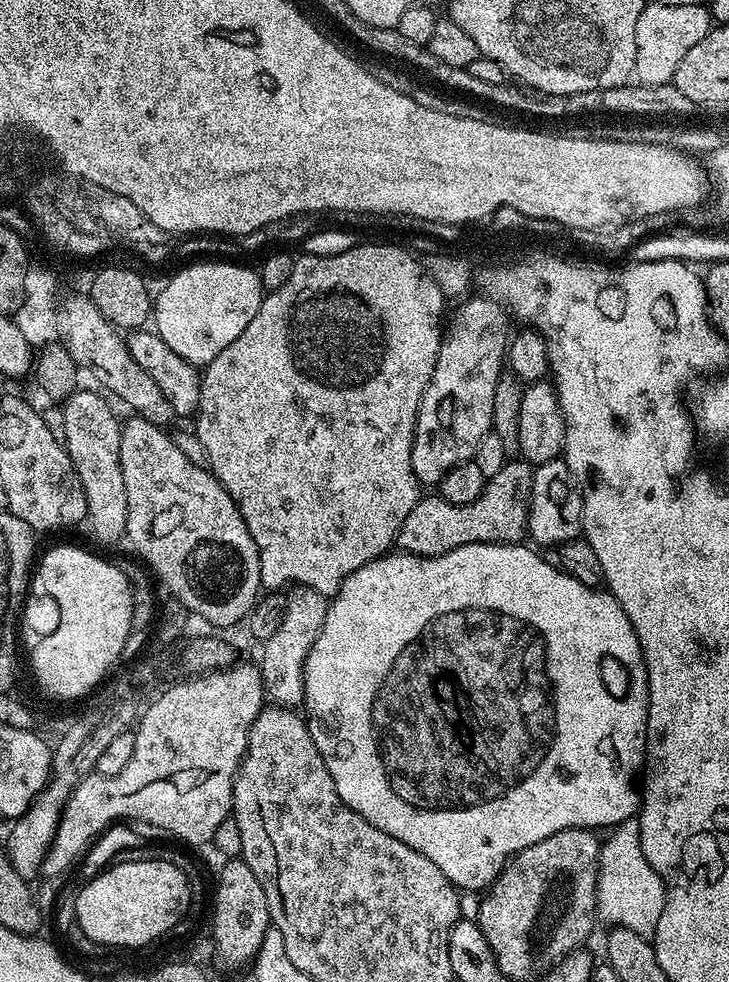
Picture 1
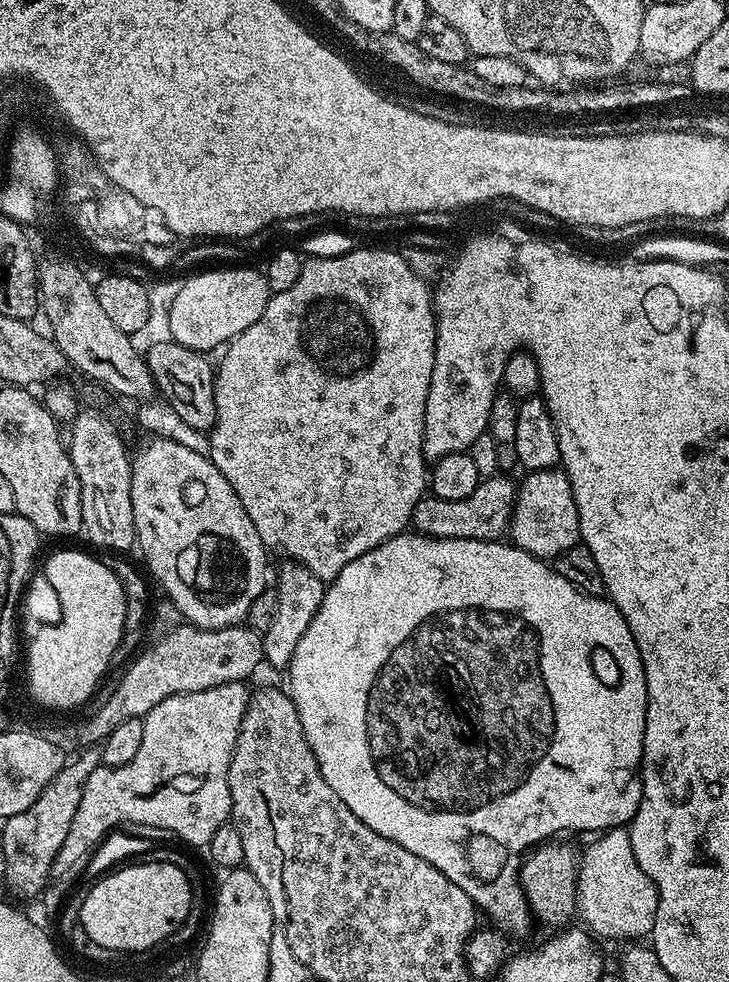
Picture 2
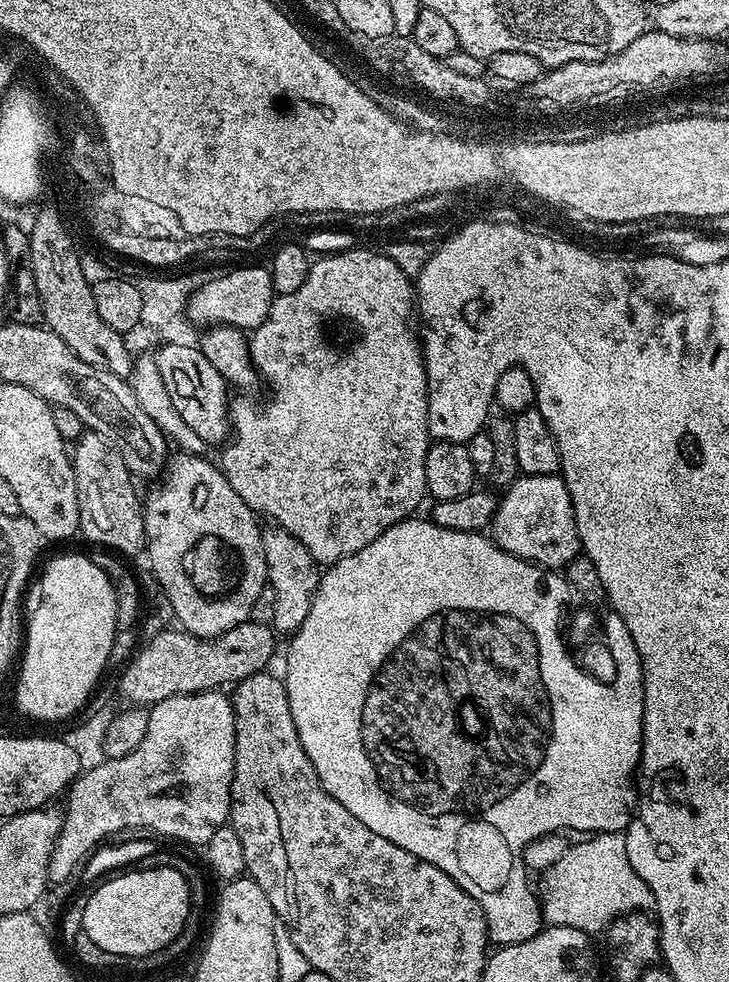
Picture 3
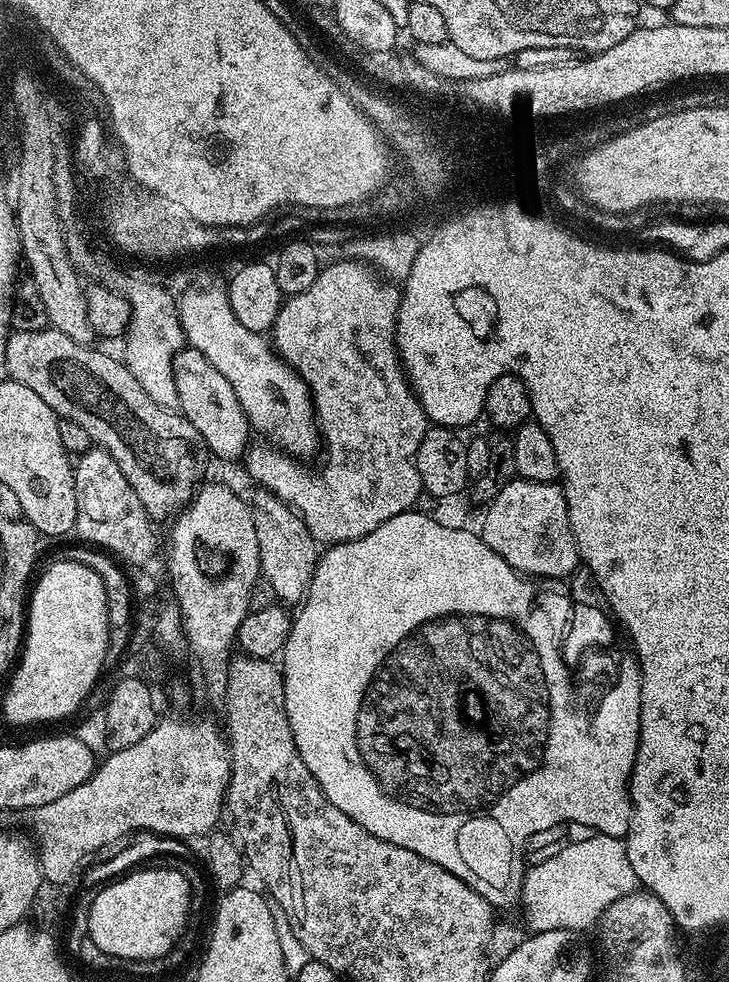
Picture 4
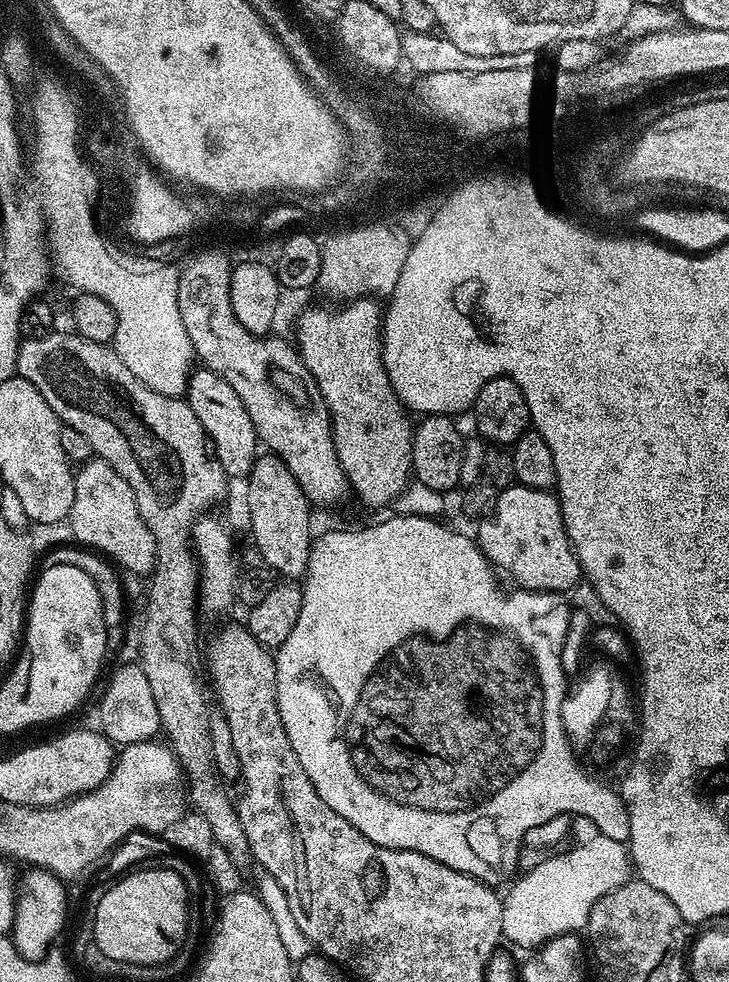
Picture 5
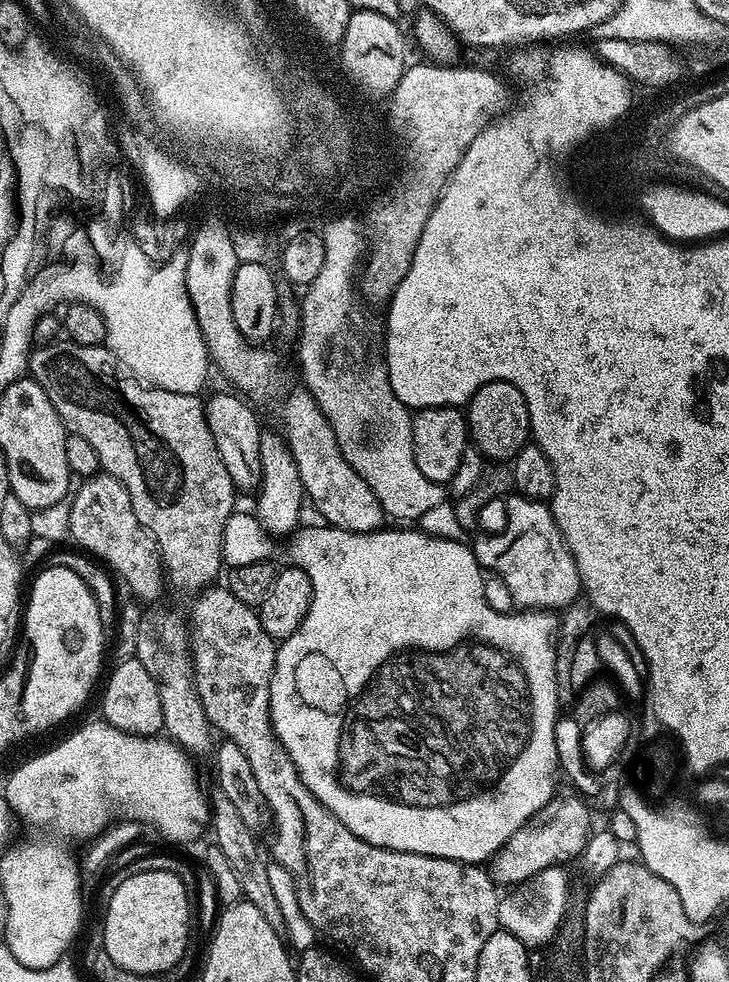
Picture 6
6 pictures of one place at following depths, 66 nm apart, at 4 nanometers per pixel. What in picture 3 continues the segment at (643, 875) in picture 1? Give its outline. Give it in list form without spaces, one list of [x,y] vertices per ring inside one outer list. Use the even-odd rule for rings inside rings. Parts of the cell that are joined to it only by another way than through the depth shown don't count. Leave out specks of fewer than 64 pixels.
[[[602,832],[584,838],[584,841],[568,849],[546,872],[540,889],[541,915],[553,927],[570,926],[589,934],[605,931],[613,920],[631,911],[645,914],[655,909],[653,894],[648,884],[643,882],[627,857],[623,833]]]

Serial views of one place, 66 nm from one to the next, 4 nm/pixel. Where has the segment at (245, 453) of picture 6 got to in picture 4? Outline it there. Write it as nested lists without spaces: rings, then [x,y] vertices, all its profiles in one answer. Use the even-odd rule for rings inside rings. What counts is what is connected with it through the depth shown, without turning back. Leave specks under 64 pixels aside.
[[[185,346],[172,357],[174,390],[178,390],[178,411],[194,426],[199,439],[220,460],[236,460],[249,447],[250,425],[234,389],[198,350]]]

